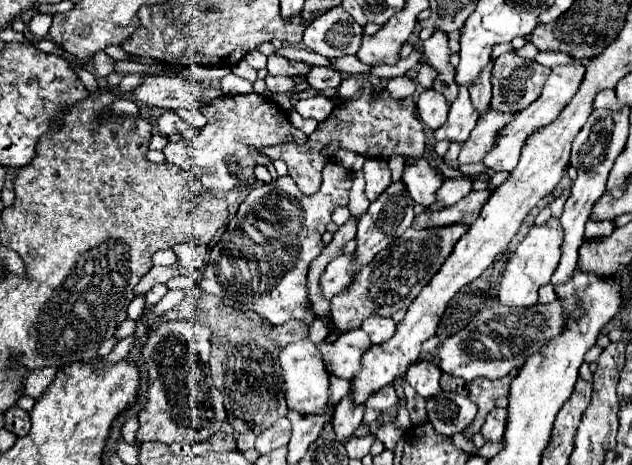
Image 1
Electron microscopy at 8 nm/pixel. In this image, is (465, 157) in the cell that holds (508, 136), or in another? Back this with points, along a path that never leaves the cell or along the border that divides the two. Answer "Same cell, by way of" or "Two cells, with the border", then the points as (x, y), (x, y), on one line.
Two cells, with the border (481, 162), (483, 157), (495, 147), (496, 134), (500, 131), (500, 128), (503, 128), (510, 120), (513, 120), (513, 115)

